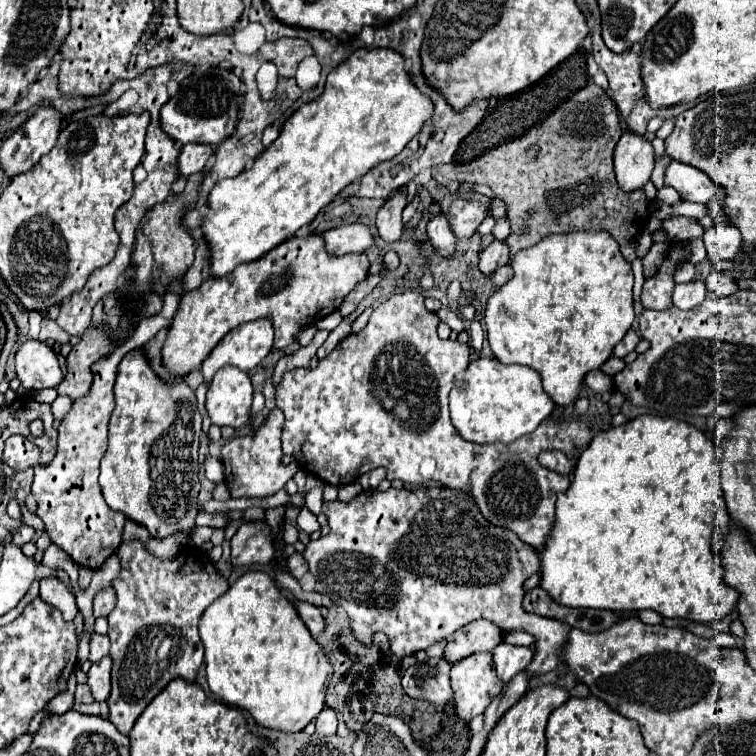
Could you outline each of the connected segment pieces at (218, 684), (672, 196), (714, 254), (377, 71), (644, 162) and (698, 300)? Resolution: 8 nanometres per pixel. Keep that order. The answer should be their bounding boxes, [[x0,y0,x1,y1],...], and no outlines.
[[200,572,332,732],[657,186,681,205],[704,224,742,264],[202,48,434,276],[614,130,654,192],[672,280,707,310]]

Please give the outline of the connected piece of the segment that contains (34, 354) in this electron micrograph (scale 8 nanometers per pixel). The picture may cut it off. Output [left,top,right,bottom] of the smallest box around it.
[16,340,64,390]

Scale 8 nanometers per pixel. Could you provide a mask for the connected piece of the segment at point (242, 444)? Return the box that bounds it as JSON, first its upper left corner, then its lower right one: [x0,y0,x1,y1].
[222,408,298,498]

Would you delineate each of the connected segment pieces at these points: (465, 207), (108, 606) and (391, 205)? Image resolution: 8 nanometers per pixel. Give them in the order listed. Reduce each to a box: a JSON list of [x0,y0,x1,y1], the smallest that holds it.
[[448,198,490,238],[94,588,114,618],[376,190,406,242]]

